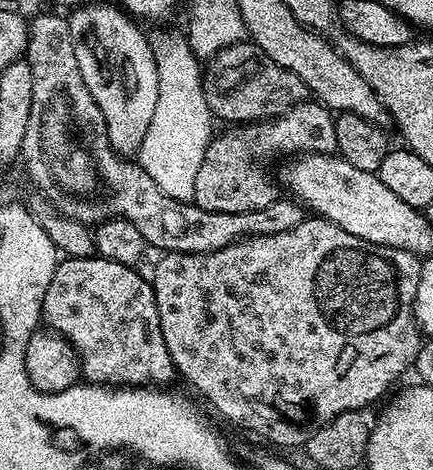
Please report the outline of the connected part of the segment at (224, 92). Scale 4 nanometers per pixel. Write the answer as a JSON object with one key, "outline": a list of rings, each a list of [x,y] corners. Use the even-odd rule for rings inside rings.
{"outline":[[[247,40],[226,46],[210,57],[203,66],[200,82],[213,118],[232,121],[228,123],[251,123],[277,118],[294,106],[307,102],[310,97],[306,83],[302,83],[294,71],[278,67],[270,55]]]}

